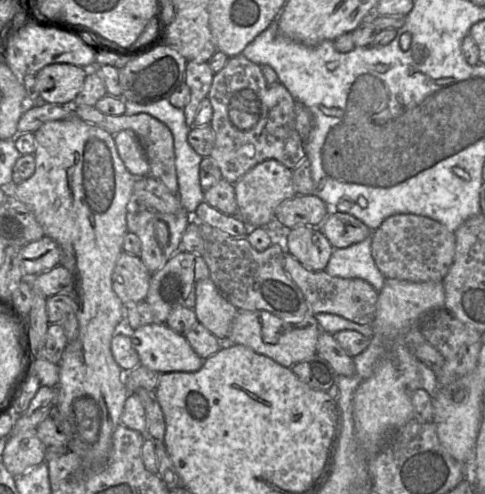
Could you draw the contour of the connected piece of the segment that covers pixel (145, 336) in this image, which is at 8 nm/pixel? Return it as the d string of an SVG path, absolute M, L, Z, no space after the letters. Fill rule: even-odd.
M153 323L141 326L133 331L131 340L139 355L140 364L160 374L196 372L205 361L194 351L184 335L172 330L166 324Z

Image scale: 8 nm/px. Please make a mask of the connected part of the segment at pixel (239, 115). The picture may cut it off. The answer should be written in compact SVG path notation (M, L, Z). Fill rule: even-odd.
M242 54L230 57L226 65L214 74L207 98L213 109L209 125L215 133L214 146L208 157L218 165L222 179L235 184L250 169L268 159L277 160L291 170L305 159L305 146L295 126L296 100L280 82L268 83L260 65L248 60Z

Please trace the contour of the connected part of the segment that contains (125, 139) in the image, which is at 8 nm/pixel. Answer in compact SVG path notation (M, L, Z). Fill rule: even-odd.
M122 130L114 135L118 154L126 169L134 176L147 176L150 166L139 139L132 130Z

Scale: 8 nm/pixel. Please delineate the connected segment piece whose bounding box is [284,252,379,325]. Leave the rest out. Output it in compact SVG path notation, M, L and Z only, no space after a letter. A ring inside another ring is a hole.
M289 252L284 255L284 267L290 278L302 291L315 315L329 313L339 315L361 325L372 324L379 292L360 278L340 278L325 271L312 271L303 266Z

